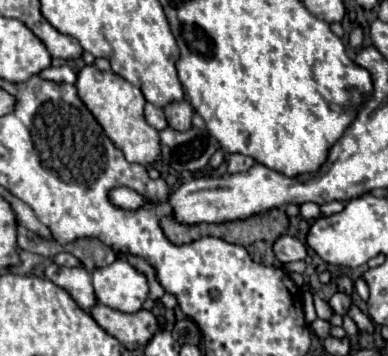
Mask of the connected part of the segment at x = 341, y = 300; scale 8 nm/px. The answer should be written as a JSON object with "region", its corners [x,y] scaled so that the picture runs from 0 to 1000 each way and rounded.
{"region":[[[866,820],[866,826],[851,837],[845,854],[851,854],[851,865],[856,865],[861,882],[887,888],[887,882],[897,876],[897,865],[902,865],[902,831],[892,831],[892,826],[881,826],[881,820]]]}

